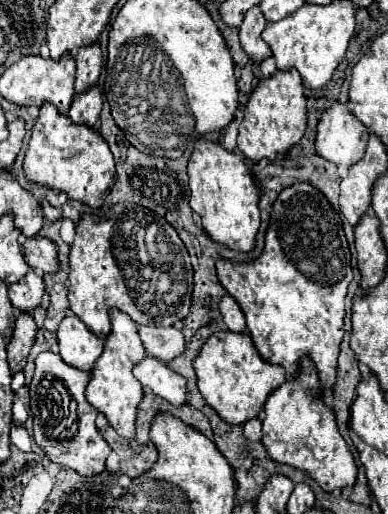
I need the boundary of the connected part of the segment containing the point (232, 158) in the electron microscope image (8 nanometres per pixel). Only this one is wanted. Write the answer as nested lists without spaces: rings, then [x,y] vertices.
[[[198,139],[188,161],[190,177],[190,207],[202,217],[202,227],[206,233],[232,249],[250,251],[260,227],[260,183],[250,173],[244,157],[240,153],[228,151],[216,141]]]

